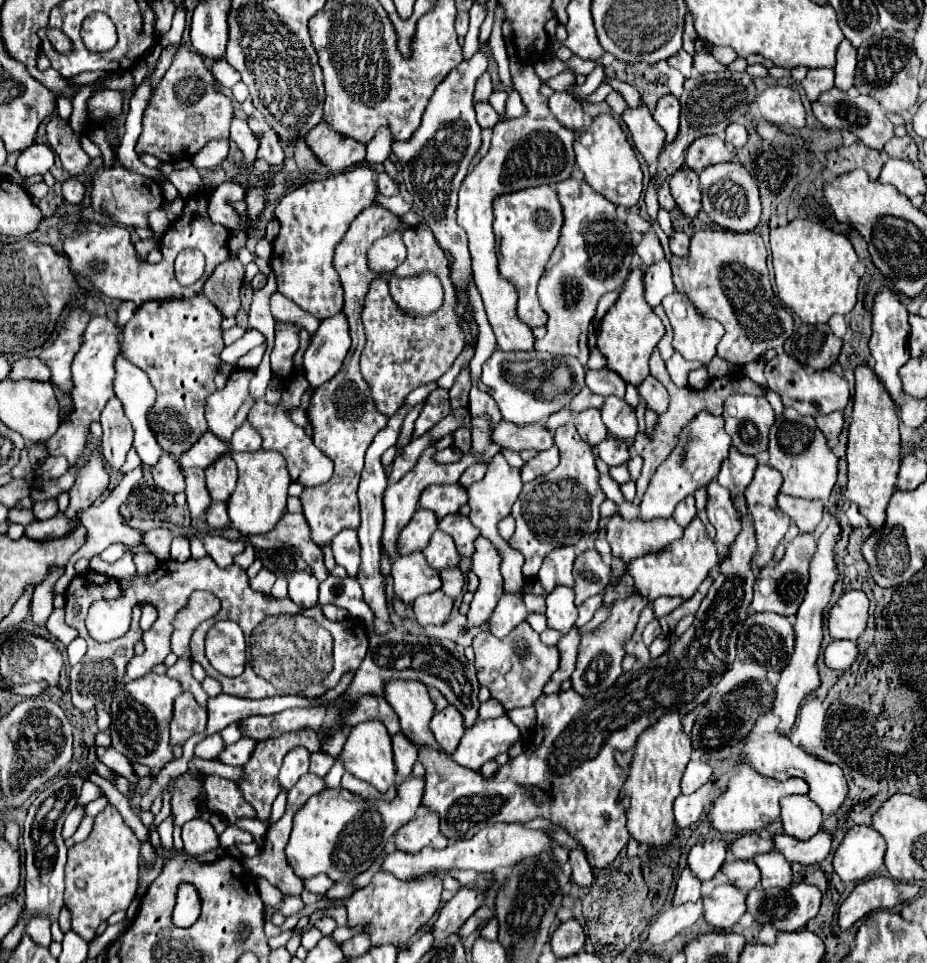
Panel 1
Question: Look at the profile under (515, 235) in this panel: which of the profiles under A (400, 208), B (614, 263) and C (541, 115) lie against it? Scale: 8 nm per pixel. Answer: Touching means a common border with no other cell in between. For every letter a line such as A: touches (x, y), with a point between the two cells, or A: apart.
A: apart
B: touches (550, 256)
C: touches (496, 249)

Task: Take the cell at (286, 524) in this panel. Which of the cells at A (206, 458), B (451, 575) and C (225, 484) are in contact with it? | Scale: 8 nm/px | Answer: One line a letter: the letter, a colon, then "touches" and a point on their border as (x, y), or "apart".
A: apart
B: apart
C: apart

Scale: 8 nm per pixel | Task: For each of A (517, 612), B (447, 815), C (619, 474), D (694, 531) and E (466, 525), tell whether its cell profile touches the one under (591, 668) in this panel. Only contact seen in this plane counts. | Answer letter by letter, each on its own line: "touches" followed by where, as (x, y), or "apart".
A: apart
B: touches (596, 692)
C: apart
D: touches (646, 597)
E: apart

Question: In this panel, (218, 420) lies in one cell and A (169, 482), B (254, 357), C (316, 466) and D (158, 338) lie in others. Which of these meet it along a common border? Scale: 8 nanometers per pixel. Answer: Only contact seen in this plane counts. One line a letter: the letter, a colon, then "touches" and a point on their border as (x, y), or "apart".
A: apart
B: touches (245, 369)
C: touches (249, 410)
D: touches (204, 409)

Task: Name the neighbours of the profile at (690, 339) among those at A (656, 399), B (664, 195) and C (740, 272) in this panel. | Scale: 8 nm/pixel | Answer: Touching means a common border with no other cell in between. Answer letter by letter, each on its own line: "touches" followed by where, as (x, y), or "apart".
A: apart
B: apart
C: touches (704, 317)

